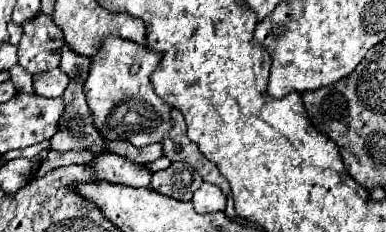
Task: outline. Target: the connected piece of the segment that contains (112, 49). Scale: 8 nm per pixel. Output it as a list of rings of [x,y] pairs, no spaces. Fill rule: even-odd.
[[[108,37],[100,51],[90,57],[88,79],[84,81],[86,103],[92,111],[92,121],[106,141],[130,141],[134,147],[144,147],[160,141],[172,127],[170,105],[164,103],[150,83],[150,75],[160,63],[160,53],[146,51],[142,45],[120,37]],[[140,113],[140,125],[138,125]]]

